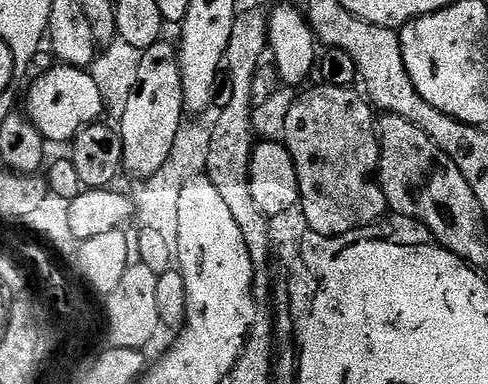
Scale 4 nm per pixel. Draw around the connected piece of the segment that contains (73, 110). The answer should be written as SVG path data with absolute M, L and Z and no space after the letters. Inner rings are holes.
M62 62L43 72L31 84L27 92L25 115L37 126L44 141L66 145L78 130L87 124L94 124L104 115L104 103L97 83L86 67Z

